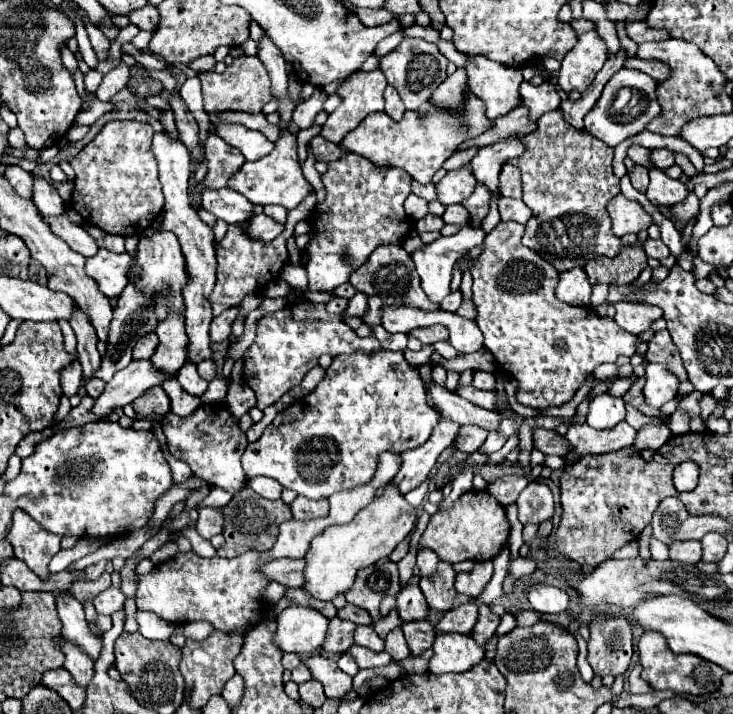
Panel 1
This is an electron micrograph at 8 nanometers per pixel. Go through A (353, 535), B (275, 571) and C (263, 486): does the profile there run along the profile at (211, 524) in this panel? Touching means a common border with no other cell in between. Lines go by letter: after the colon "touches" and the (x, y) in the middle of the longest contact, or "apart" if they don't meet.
A: apart
B: apart
C: apart

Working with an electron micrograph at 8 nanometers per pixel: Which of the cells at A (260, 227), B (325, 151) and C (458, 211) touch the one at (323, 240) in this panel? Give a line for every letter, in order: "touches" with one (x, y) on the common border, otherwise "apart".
A: apart
B: touches (339, 159)
C: apart

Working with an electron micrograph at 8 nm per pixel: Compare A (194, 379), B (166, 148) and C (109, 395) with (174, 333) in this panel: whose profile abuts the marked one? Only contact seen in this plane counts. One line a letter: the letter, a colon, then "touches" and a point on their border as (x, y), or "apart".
A: touches (180, 367)
B: touches (187, 338)
C: touches (157, 369)

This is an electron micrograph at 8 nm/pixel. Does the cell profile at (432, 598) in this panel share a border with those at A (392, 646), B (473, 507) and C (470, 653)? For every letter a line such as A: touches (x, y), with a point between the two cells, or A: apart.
A: apart
B: touches (446, 561)
C: apart

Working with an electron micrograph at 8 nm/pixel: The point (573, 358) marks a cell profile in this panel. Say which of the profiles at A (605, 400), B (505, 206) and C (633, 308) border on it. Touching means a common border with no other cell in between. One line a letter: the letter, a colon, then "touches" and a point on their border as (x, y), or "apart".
A: apart
B: touches (514, 221)
C: touches (628, 331)

